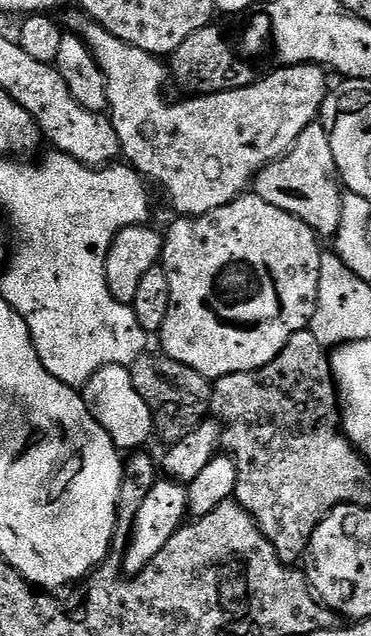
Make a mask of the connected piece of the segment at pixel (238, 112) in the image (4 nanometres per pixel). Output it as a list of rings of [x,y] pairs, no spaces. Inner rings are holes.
[[[89,17],[83,18],[81,24],[75,27],[76,34],[92,52],[97,64],[103,69],[103,77],[107,81],[107,93],[109,94],[108,114],[111,116],[117,136],[121,142],[121,155],[126,159],[128,166],[132,167],[138,175],[146,180],[158,183],[165,190],[165,195],[169,198],[171,206],[177,210],[176,214],[181,217],[192,217],[194,215],[202,215],[203,213],[211,213],[211,209],[223,209],[223,205],[231,205],[231,201],[235,201],[241,195],[246,194],[254,186],[257,174],[261,172],[267,165],[271,165],[276,159],[284,159],[290,151],[296,147],[299,137],[303,133],[303,129],[307,129],[307,125],[318,122],[319,116],[322,114],[325,97],[330,94],[331,83],[325,80],[326,72],[322,68],[312,63],[300,63],[294,67],[284,65],[278,66],[278,71],[273,71],[269,76],[258,78],[256,83],[252,83],[249,87],[243,89],[235,89],[234,91],[224,91],[223,93],[215,93],[214,95],[194,95],[192,97],[181,97],[185,99],[177,99],[172,103],[171,100],[165,99],[165,86],[170,86],[171,72],[164,62],[158,56],[147,53],[143,49],[139,49],[135,45],[131,45],[127,41],[123,41],[106,29],[101,23],[94,22]]]

